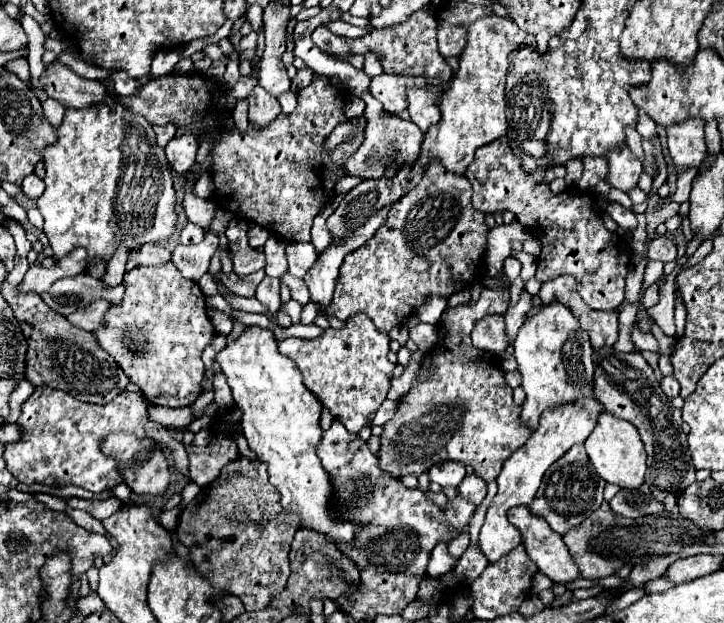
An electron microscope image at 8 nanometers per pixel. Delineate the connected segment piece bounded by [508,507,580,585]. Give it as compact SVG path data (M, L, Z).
M512 507L508 511L508 521L520 529L522 541L524 541L524 547L526 547L526 553L530 555L530 559L534 559L534 563L538 565L538 569L544 575L548 575L554 583L566 585L566 583L572 583L576 577L580 577L578 565L574 563L574 559L570 559L570 551L566 547L562 535L558 535L556 531L552 531L550 525L542 517L532 515L528 507Z

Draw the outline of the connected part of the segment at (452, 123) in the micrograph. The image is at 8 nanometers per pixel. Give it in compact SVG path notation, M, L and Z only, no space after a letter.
M490 15L486 19L478 19L468 29L468 45L460 55L460 69L454 73L446 93L440 99L442 119L438 125L430 127L424 135L422 153L412 167L412 175L422 173L432 161L440 161L448 171L456 175L464 175L468 165L474 159L478 147L484 147L506 135L506 73L508 73L508 57L512 51L526 45L526 33L520 31L514 23Z

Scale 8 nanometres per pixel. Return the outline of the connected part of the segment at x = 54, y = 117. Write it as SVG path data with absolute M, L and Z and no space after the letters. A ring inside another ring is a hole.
M46 99L44 103L44 115L46 115L46 119L54 125L54 127L60 127L62 125L62 121L64 121L64 107L58 103L58 101L54 101L54 99Z

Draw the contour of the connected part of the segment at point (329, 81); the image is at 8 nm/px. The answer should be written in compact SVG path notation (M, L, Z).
M170 73L162 75L156 79L150 79L138 93L134 93L130 99L116 95L116 99L126 107L126 111L134 111L142 115L150 125L176 125L178 129L186 129L192 123L202 123L202 131L196 133L200 141L210 143L210 177L214 183L214 201L218 207L226 207L232 215L238 215L242 219L250 219L258 223L260 227L266 227L268 231L274 231L278 237L286 241L310 241L310 227L314 217L318 215L320 207L328 205L328 201L334 197L334 185L336 179L342 177L342 163L348 155L352 155L358 145L362 143L364 135L356 135L350 141L342 143L338 149L332 153L324 151L324 141L332 133L332 129L340 123L346 121L346 115L342 111L344 101L346 101L346 91L340 85L336 77L326 77L326 75L316 75L312 83L298 93L298 105L290 115L278 115L270 125L266 127L254 127L252 123L248 125L246 133L240 133L236 127L224 129L226 121L232 121L230 113L232 107L226 107L224 101L224 91L218 81L206 77L204 73L190 73L190 75L180 75L180 73Z

